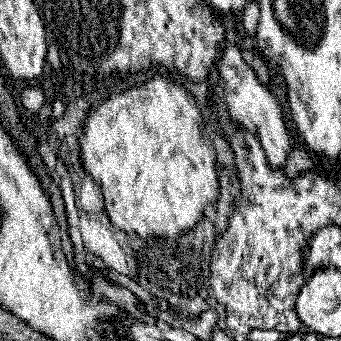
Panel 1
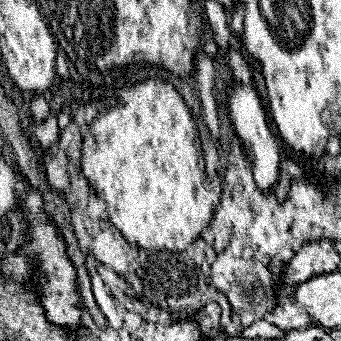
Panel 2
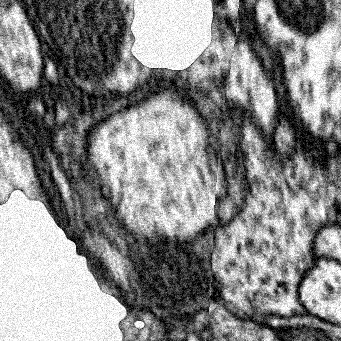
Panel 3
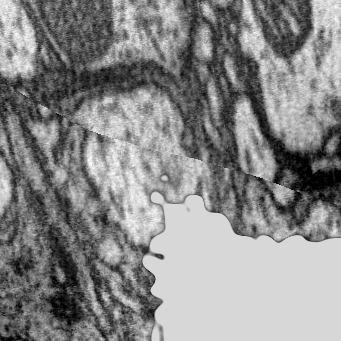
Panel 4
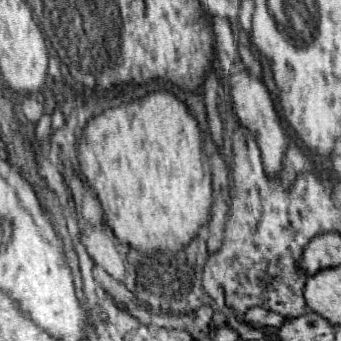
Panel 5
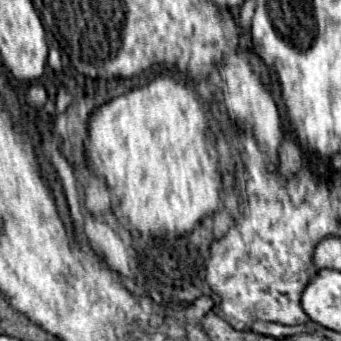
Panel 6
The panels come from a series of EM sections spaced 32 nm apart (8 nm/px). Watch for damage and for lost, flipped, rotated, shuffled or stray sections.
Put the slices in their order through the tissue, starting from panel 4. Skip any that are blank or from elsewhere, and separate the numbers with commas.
4, 2, 5, 1, 6, 3

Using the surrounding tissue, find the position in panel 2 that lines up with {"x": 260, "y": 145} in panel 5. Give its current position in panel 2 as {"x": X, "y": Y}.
{"x": 252, "y": 147}

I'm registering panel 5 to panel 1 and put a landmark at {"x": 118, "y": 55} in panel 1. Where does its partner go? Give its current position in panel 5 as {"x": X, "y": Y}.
{"x": 120, "y": 68}

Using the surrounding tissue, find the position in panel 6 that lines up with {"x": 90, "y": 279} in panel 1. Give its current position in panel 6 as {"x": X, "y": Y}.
{"x": 95, "y": 281}

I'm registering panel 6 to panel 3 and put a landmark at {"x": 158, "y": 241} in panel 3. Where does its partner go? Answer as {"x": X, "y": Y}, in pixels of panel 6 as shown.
{"x": 159, "y": 232}

